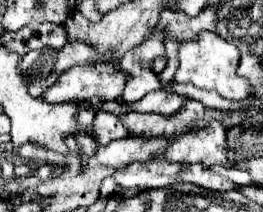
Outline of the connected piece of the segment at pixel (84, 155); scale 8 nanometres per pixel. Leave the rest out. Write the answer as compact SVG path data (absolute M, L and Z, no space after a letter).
M80 134L80 136L78 136L78 142L82 142L82 152L80 152L82 164L86 164L86 160L94 154L96 144L94 144L94 140L92 140L92 138L88 138L88 136L84 136L84 134Z

